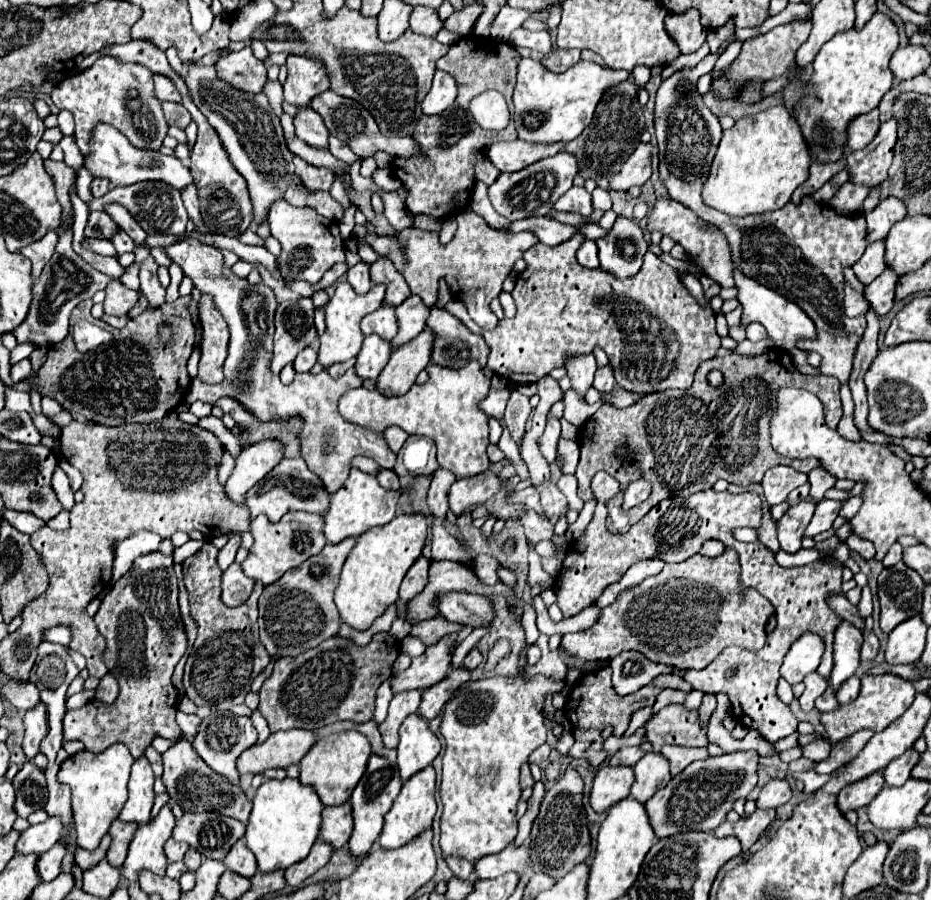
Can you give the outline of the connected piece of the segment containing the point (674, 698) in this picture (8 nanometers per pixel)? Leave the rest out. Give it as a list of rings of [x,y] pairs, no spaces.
[[[667,688],[667,690],[661,692],[661,696],[657,698],[657,702],[653,704],[653,712],[659,712],[661,708],[665,708],[669,704],[681,704],[681,702],[685,702],[687,696],[689,696],[687,692],[677,692],[673,688]]]

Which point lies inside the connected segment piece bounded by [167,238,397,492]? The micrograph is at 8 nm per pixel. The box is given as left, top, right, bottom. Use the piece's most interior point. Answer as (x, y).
(328, 445)

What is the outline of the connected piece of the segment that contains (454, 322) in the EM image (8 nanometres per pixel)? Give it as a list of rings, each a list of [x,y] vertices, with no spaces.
[[[437,306],[431,308],[427,326],[435,332],[435,348],[431,360],[439,366],[463,368],[471,360],[477,360],[481,366],[487,364],[487,344],[479,334],[473,334],[465,328],[455,316]]]

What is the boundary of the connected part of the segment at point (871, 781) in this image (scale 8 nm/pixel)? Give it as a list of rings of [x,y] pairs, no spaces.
[[[873,772],[871,778],[865,776],[863,780],[857,780],[855,784],[847,784],[847,788],[843,788],[837,796],[837,806],[841,812],[867,806],[879,794],[883,786],[885,786],[883,772]]]

